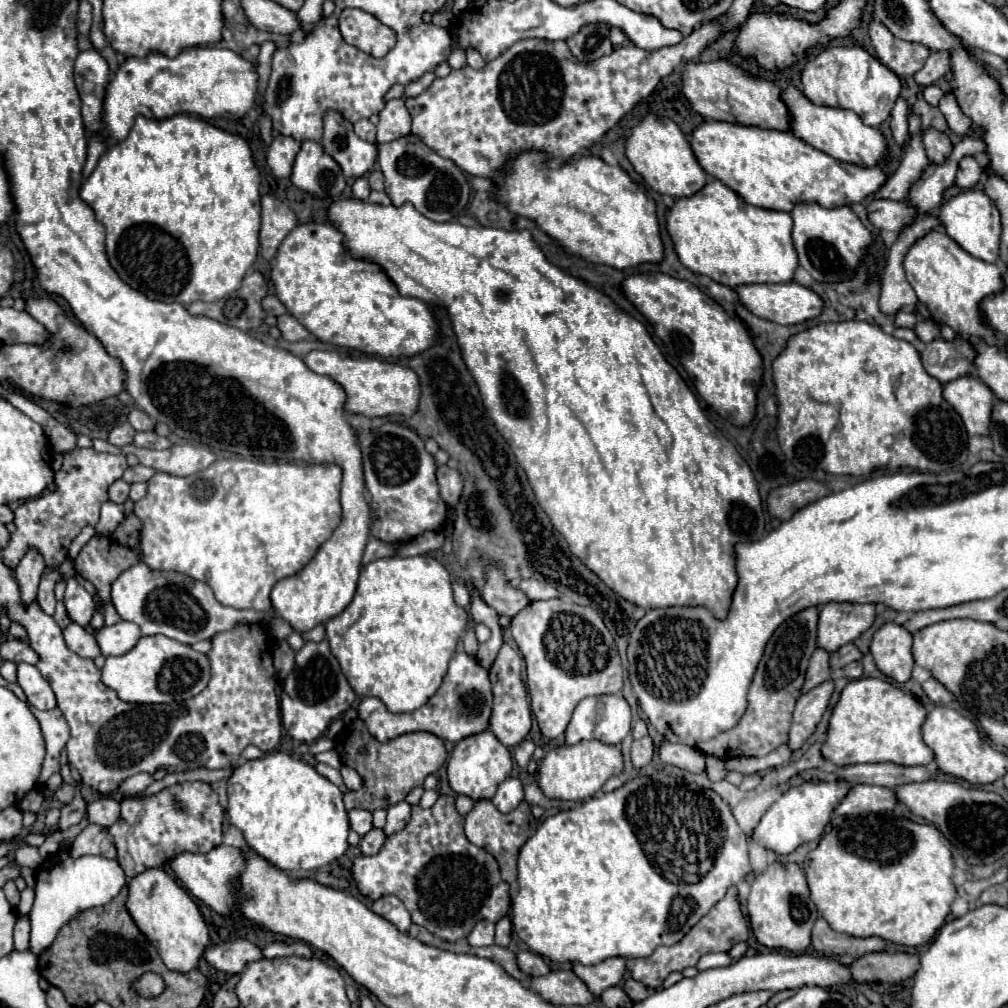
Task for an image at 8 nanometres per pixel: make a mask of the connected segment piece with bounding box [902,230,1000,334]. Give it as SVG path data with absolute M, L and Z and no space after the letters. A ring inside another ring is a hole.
M936 230L918 238L902 264L906 280L914 288L918 300L924 302L932 314L940 314L948 326L956 326L956 330L964 330L964 334L996 334L990 326L980 326L980 314L976 314L976 302L1000 286L1000 268L996 264L970 256L952 242L946 232Z

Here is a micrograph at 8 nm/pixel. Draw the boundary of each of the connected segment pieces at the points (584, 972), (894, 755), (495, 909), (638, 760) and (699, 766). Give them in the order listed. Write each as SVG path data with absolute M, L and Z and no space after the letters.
M606 958L604 962L594 964L594 966L574 964L572 972L588 986L588 990L594 996L600 996L606 988L622 982L624 972L626 972L626 960L624 958Z
M860 678L846 684L846 688L840 694L838 704L832 710L830 726L828 726L828 738L824 742L822 754L830 762L838 766L848 764L876 764L876 762L894 762L902 766L922 766L934 760L934 752L924 744L922 740L922 724L926 718L926 708L920 704L916 696L910 692L904 692L890 684L888 680L880 678Z
M440 796L432 808L412 806L412 818L404 830L386 838L384 846L378 854L358 856L352 860L352 878L362 896L370 900L378 900L382 896L394 894L398 896L408 912L412 914L412 922L424 926L434 936L456 942L466 938L478 920L498 922L510 912L510 886L500 878L498 862L490 856L490 898L488 898L488 868L486 868L486 852L472 842L468 842L464 834L464 816L458 814L452 796Z
M644 736L640 740L634 740L632 744L632 764L634 768L644 768L646 764L650 764L654 756L654 742L650 736Z
M664 742L660 746L660 758L664 764L672 764L678 766L680 770L688 770L692 774L704 774L706 766L704 766L704 754L696 748L690 748L686 744L670 744Z

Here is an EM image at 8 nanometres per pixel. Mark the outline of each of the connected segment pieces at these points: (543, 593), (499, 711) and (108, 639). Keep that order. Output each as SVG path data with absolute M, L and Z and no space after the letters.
M534 578L528 580L520 580L518 586L530 600L550 600L550 598L558 598L558 590L552 590L552 586L548 586L546 582L538 582Z
M508 642L502 644L502 648L490 668L490 682L492 682L492 694L494 694L494 704L492 704L492 714L490 714L490 730L496 734L496 738L504 746L514 748L530 732L532 712L530 712L528 692L522 682L522 660L520 660L518 652Z
M120 620L114 626L104 626L100 632L94 632L94 638L98 642L98 648L102 656L120 656L132 650L132 646L140 638L140 628L134 622Z

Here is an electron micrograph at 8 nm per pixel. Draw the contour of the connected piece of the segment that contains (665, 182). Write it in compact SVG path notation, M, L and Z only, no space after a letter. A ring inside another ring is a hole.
M646 114L632 128L626 140L626 158L652 190L668 194L672 198L682 198L684 194L696 194L696 190L700 190L700 186L704 186L706 182L706 172L696 162L682 130L670 118L656 118L652 114Z

